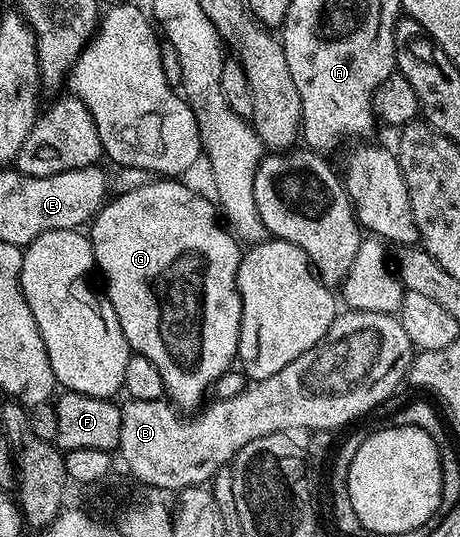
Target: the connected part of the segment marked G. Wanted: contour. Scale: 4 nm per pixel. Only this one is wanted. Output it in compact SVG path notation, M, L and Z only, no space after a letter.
M156 180L147 187L111 197L88 226L94 265L106 281L105 296L116 312L116 320L120 320L120 328L124 328L131 351L148 356L156 364L169 401L182 412L203 405L202 397L214 381L235 365L240 340L238 269L244 250L220 221L215 203L207 198L189 190L182 180Z

